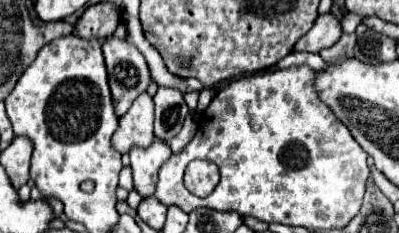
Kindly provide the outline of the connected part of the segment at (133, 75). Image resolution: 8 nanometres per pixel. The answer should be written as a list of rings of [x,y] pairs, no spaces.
[[[115,35],[105,39],[103,55],[111,93],[117,105],[117,115],[121,117],[131,107],[135,97],[147,89],[151,81],[149,67],[143,53],[133,43]]]

